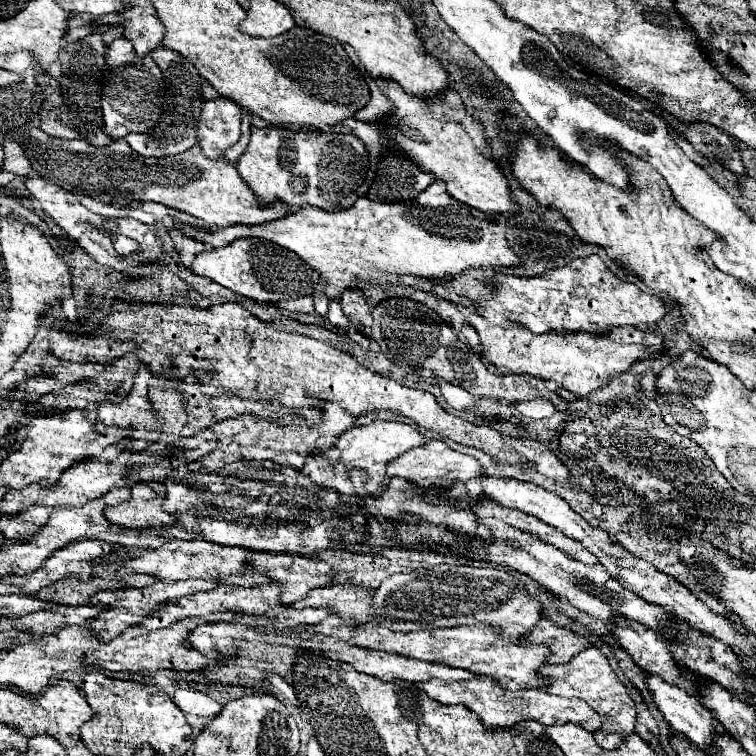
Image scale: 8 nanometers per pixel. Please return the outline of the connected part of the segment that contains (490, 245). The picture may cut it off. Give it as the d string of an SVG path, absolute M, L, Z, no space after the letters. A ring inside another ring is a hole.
M434 181L414 201L408 201L408 203L390 203L388 205L388 203L374 203L368 197L360 197L350 209L338 211L338 213L326 213L322 209L302 205L302 207L290 211L282 219L260 223L254 227L238 225L238 227L224 227L224 229L216 229L216 231L196 231L194 227L180 227L180 229L182 229L182 233L186 233L186 235L190 235L202 243L208 243L216 249L226 247L232 241L242 239L242 237L268 239L280 247L294 251L298 257L302 257L306 263L310 263L310 267L314 267L320 273L320 277L326 281L326 297L328 299L334 299L334 293L344 293L346 289L356 289L356 287L360 287L364 291L364 299L366 299L366 303L370 303L368 305L370 309L374 309L378 303L382 303L390 297L412 299L416 303L426 305L436 315L440 315L448 327L452 327L458 335L466 337L466 341L472 349L474 347L478 349L478 333L470 325L464 325L460 321L458 305L448 303L430 291L400 287L400 285L394 287L392 283L400 281L408 275L434 281L434 279L442 279L448 273L464 271L468 267L512 267L514 263L518 263L518 257L514 255L514 251L510 251L510 247L506 247L506 237L504 237L506 219L502 215L490 215L490 213L474 211L474 209L466 207L464 203L450 199L450 195L446 195L444 183L438 183L438 181Z

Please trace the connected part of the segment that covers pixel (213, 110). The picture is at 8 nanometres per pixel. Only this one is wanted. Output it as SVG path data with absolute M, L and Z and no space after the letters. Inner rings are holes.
M228 97L204 101L198 119L198 143L202 155L218 159L240 139L242 109Z

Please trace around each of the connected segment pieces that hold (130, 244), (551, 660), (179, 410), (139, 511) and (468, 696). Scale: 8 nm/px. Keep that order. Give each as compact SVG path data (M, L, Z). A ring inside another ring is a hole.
M100 229L100 231L112 239L112 243L114 243L114 247L116 247L116 251L118 251L118 253L132 255L134 251L138 251L138 249L140 249L140 247L138 247L138 243L136 243L134 239L128 239L128 237L124 237L124 235L114 235L114 233L108 233L108 231L104 231L104 229Z
M540 619L532 631L524 637L522 641L524 645L546 645L550 649L550 655L546 659L548 665L562 665L562 663L570 663L570 659L584 651L586 647L590 647L590 641L586 641L584 637L578 637L578 633L558 627L548 619Z
M152 389L148 393L148 397L152 401L152 407L154 407L158 419L162 421L161 436L156 443L165 446L175 439L179 439L180 434L178 433L184 429L184 423L186 423L186 411L182 405L184 395L172 391L172 389L166 389L166 391Z
M138 483L130 501L116 507L106 507L104 515L110 523L130 529L168 529L176 523L174 515L162 509L166 491L162 485L162 495L156 493L150 483Z
M474 677L470 681L452 681L452 683L444 683L440 679L428 679L422 683L416 683L416 687L442 705L462 703L464 707L468 707L470 711L474 711L478 715L478 719L482 721L482 725L488 731L510 729L516 723L526 721L526 719L538 721L542 725L576 723L592 733L598 731L598 727L600 727L598 713L594 709L590 709L588 703L582 703L582 699L562 699L556 695L546 695L542 689L522 689L522 691L510 693L510 691L502 691L502 687L498 687L498 683L494 683L494 679L482 679L482 677Z

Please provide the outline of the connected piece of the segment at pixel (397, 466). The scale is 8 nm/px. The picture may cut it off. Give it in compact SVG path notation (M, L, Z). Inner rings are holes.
M428 441L390 461L386 465L386 479L392 477L402 477L418 487L436 487L444 491L450 489L454 483L466 483L472 477L480 477L480 463L470 455L452 451L444 441Z

